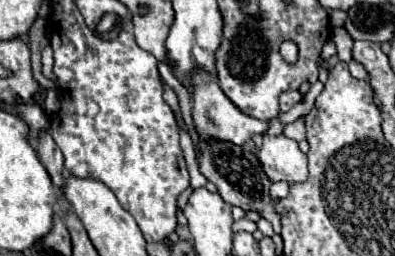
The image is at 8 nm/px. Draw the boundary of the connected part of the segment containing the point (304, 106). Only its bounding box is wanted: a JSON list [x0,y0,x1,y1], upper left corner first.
[279,81,324,126]

